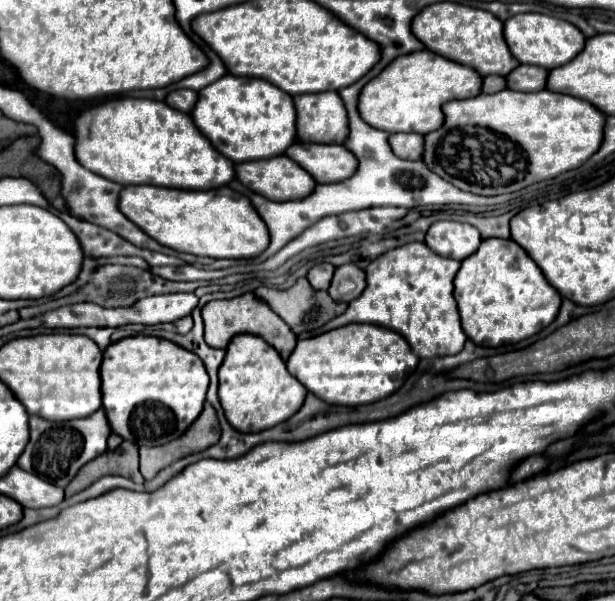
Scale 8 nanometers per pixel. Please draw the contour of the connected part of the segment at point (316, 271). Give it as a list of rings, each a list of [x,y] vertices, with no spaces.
[[[322,262],[322,264],[316,264],[316,266],[312,266],[306,278],[308,278],[308,282],[312,284],[312,288],[316,288],[316,290],[328,290],[334,270],[336,270],[336,268],[334,268],[332,264],[328,264],[328,262]]]

